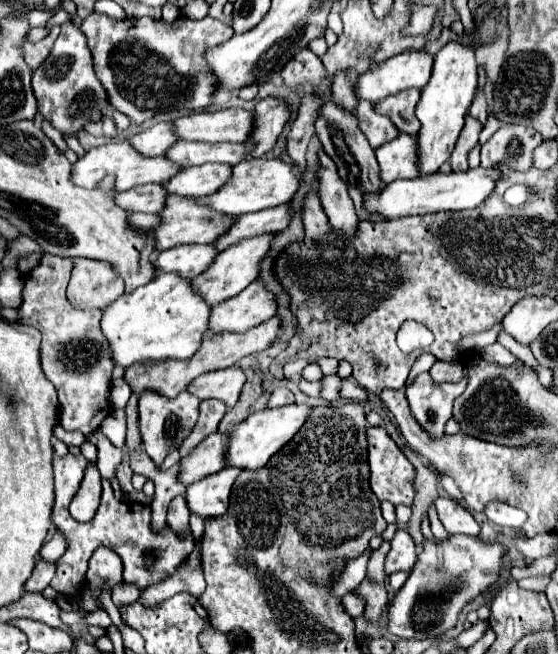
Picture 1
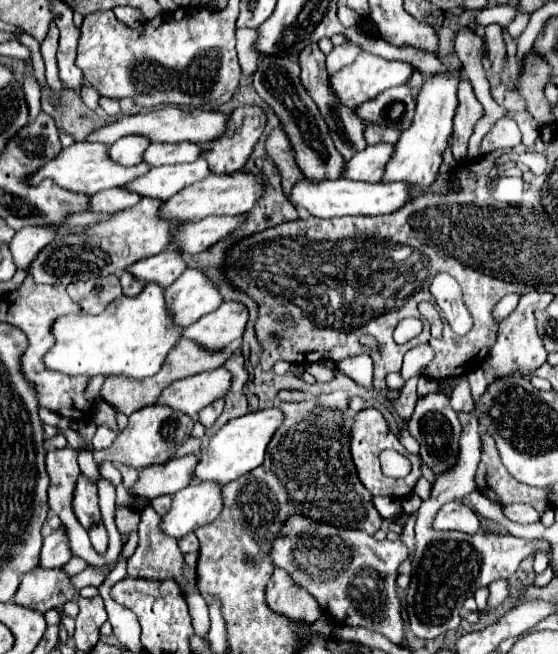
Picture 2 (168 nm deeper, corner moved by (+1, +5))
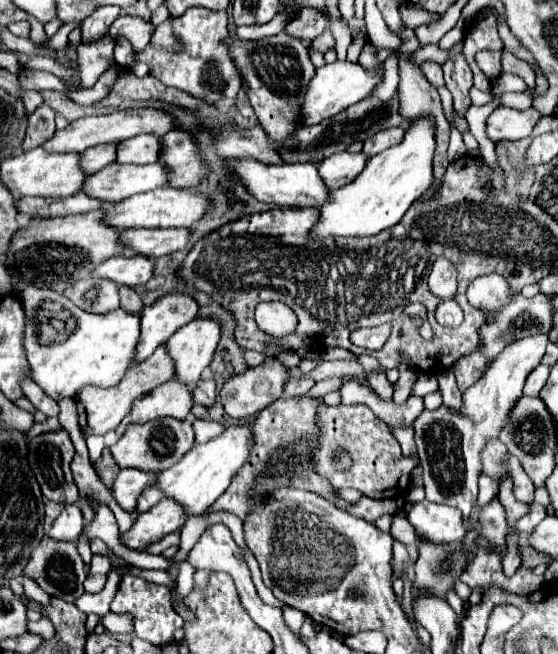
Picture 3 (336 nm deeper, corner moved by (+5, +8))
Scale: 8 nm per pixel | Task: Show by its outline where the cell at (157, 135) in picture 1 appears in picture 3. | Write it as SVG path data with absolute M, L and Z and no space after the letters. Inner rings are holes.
M110 142L110 144L102 144L102 146L92 146L90 150L84 150L80 154L82 168L88 174L94 174L94 172L102 170L104 166L114 164L116 162L116 150L118 150L118 142Z

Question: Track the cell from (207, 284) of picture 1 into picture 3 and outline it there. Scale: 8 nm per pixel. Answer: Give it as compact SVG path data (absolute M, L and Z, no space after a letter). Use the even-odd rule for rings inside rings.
M168 292L142 310L138 362L154 354L168 338L198 316L198 302L184 292Z

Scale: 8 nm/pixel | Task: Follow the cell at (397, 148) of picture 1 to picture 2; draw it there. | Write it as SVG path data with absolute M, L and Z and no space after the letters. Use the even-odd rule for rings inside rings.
M378 143L370 145L364 151L354 153L350 161L344 163L342 177L352 181L366 181L366 183L378 183L384 175L384 167L392 155L394 145L390 143Z

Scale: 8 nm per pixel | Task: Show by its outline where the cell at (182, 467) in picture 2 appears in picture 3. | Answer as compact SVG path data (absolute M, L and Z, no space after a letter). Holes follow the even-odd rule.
M124 468L114 482L114 498L126 510L132 512L136 508L138 496L146 486L154 486L158 472L144 472L138 468Z

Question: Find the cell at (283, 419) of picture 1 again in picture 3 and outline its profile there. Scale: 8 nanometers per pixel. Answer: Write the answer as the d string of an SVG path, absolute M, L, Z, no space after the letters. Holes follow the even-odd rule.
M240 422L228 426L220 436L212 438L206 444L194 444L172 468L164 470L156 482L160 490L164 490L166 496L176 498L182 502L182 506L198 516L202 514L232 482L232 478L238 474L238 470L248 462L250 450L254 444L252 436L252 422Z

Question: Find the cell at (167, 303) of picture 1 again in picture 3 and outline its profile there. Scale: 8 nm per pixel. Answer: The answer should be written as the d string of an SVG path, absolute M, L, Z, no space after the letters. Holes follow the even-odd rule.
M18 284L16 294L22 294L24 306L26 306L26 356L28 364L32 368L32 380L54 400L60 400L64 396L76 396L76 392L88 384L110 388L118 386L118 382L124 378L128 368L136 364L136 346L140 338L140 314L126 312L122 308L112 310L108 314L90 314L82 308L74 306L64 294L58 294L54 290L36 288Z

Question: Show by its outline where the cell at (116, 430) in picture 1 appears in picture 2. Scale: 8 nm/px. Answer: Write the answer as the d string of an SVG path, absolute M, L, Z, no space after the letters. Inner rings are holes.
M102 425L96 429L96 435L92 437L92 447L94 449L108 449L114 443L114 439L116 439L116 431Z

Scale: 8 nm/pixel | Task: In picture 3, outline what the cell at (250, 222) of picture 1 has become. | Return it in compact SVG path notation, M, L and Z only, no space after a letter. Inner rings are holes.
M130 228L122 232L122 238L130 242L130 252L160 258L164 254L184 250L190 242L190 228Z

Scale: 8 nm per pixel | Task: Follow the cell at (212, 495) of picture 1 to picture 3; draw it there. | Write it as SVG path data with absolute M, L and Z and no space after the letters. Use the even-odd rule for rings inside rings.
M162 498L148 512L138 514L132 528L124 536L120 536L120 540L132 550L142 550L158 542L166 534L180 532L188 518L190 514L186 514L180 502L176 502L174 498Z

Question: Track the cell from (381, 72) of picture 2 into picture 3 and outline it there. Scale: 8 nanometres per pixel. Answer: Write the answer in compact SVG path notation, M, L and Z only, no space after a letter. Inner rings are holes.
M348 60L340 62L332 62L326 64L322 68L316 70L316 76L310 80L308 86L308 94L306 94L306 102L302 106L302 120L306 126L318 124L324 118L330 118L342 110L346 110L348 106L368 98L372 94L372 90L382 82L382 76L376 70L366 70L362 64L352 64Z

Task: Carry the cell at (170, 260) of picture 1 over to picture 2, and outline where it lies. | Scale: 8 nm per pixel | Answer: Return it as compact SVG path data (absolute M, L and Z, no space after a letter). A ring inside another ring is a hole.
M166 249L166 251L158 253L156 257L136 261L126 271L130 271L134 277L138 277L138 281L142 281L144 285L156 283L160 287L166 287L186 271L186 263L180 253L176 253L176 251L170 253L170 249Z

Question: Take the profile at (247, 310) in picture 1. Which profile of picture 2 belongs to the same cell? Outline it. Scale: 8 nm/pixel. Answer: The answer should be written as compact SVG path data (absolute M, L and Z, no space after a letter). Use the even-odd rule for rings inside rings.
M222 303L214 313L200 317L182 331L182 337L196 341L206 351L220 351L242 337L248 311L240 303Z

